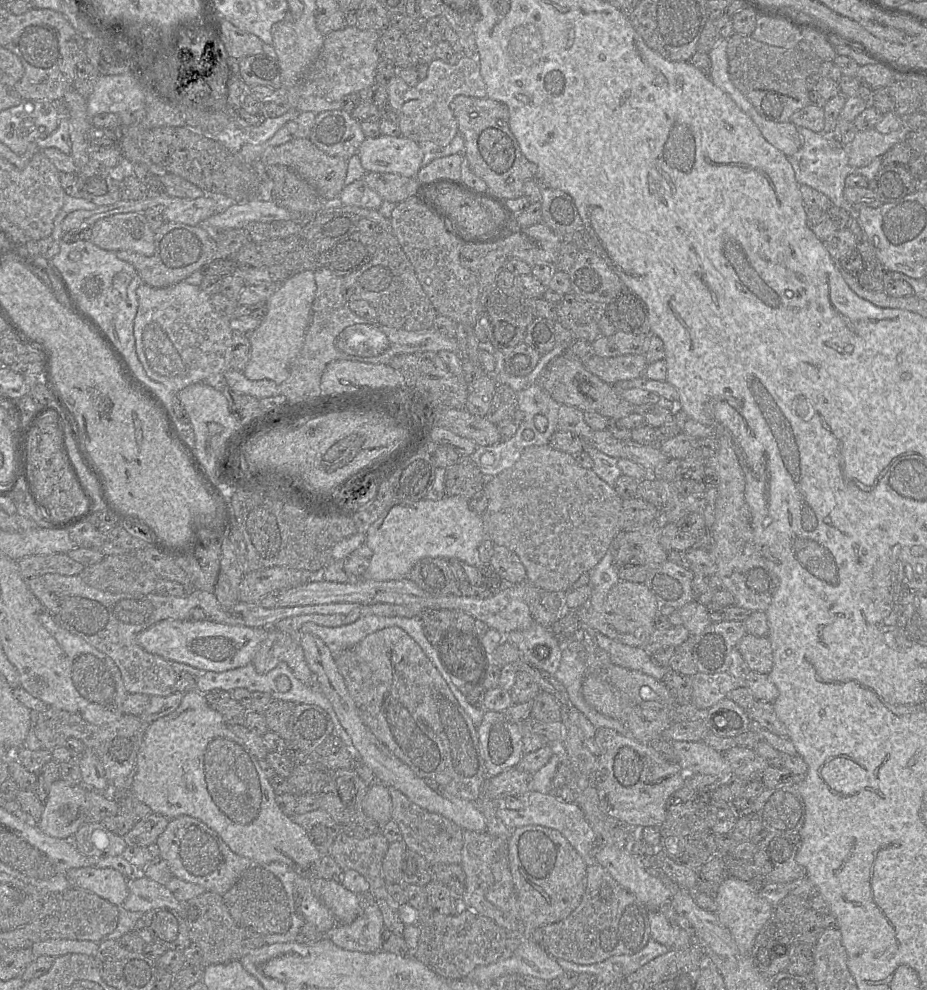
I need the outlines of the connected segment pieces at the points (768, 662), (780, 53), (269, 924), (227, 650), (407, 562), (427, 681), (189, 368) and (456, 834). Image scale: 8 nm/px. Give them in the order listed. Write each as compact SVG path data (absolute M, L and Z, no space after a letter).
M746 633L739 641L738 650L751 671L769 674L773 666L773 652L767 635Z
M733 33L727 39L727 58L728 58L728 71L729 71L729 78L733 85L749 100L749 102L753 105L756 111L761 115L764 119L774 121L774 122L790 122L792 115L803 109L804 107L808 106L811 103L810 96L807 89L807 79L816 74L818 72L819 62L816 58L816 55L806 54L800 49L792 48L792 49L785 49L782 47L771 46L766 43L757 41L751 37L751 35L743 35L739 33Z
M280 862L252 864L222 898L237 925L262 935L266 944L294 942L298 931L305 925L314 926L320 933L330 933L338 925L330 910L314 895L311 883Z
M164 619L142 630L137 635L137 642L147 652L167 661L184 663L204 671L224 672L251 663L267 636L268 629L263 627L228 625L211 619Z
M447 495L438 500L393 500L370 525L365 535L364 544L371 549L372 556L367 570L360 578L375 581L406 578L412 566L425 557L457 559L470 566L478 566L477 548L486 538L482 516L470 509L469 500L462 496Z
M391 626L367 635L352 648L344 649L341 652L333 654L334 659L336 659L336 665L339 666L339 669L343 674L346 688L356 705L363 723L375 735L375 737L397 758L404 762L418 777L435 782L442 790L452 796L471 802L477 802L482 796L483 785L486 782L485 763L480 748L477 727L467 712L459 704L446 681L430 659L425 655L420 646L401 628Z
M182 281L169 287L154 288L143 283L137 289L137 296L138 309L133 327L135 350L150 379L176 391L178 395L179 391L190 384L202 382L211 375L231 369L233 331L229 321L216 313L210 296L202 291L200 286Z
M387 787L392 801L392 816L402 834L407 848L422 856L429 865L436 863L460 864L462 860L463 831L449 819L429 812L410 801L403 793Z

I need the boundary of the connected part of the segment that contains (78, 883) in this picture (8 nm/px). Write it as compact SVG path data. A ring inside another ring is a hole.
M72 868L66 875L71 888L90 891L117 906L129 895L127 878L112 868Z

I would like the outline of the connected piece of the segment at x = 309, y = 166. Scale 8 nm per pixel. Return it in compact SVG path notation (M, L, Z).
M296 138L280 146L267 148L261 156L266 165L282 165L306 180L327 202L334 202L345 187L347 160L329 156L321 151L309 138Z

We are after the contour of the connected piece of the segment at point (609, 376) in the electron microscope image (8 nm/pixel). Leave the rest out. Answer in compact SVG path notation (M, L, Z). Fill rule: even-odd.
M627 354L615 357L593 355L584 366L607 384L633 380L644 375L648 362L645 355Z

